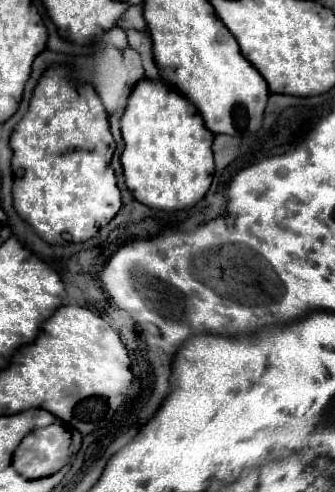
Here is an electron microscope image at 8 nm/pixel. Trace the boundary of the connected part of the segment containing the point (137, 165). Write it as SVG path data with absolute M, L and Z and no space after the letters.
M142 79L132 89L120 127L122 127L122 139L126 143L120 157L124 167L124 179L126 187L132 191L138 203L156 211L172 213L194 207L208 193L214 175L214 157L212 157L214 133L206 131L202 117L190 103L186 103L186 97L170 90L164 81Z

